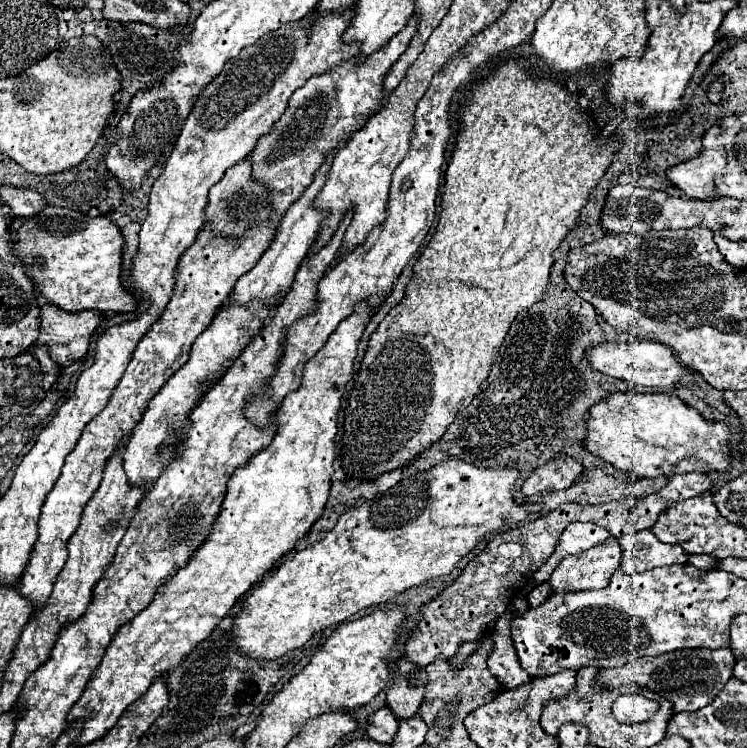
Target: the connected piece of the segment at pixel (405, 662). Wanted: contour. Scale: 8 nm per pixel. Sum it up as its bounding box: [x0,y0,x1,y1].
[386,658,426,718]

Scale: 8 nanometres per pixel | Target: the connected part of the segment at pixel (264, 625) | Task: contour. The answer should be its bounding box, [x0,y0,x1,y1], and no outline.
[232,458,528,660]

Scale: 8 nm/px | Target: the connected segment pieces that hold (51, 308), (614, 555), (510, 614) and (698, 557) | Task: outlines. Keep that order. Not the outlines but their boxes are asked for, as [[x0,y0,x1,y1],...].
[[36,304,102,365],[550,538,622,592],[488,610,530,688],[688,554,718,570]]

